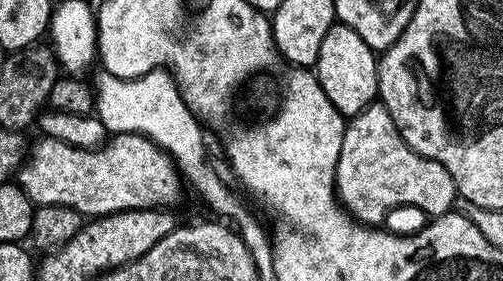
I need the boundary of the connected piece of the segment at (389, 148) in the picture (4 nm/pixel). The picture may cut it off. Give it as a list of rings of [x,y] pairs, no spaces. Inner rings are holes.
[[[374,101],[348,120],[337,162],[337,197],[356,222],[362,225],[381,225],[384,224],[381,222],[384,221],[385,214],[396,207],[418,207],[419,210],[426,211],[426,216],[429,217],[448,215],[454,210],[454,200],[458,193],[451,181],[451,173],[447,173],[439,161],[431,161],[415,153],[415,149],[403,141],[395,121],[391,121],[391,113],[387,113],[380,101]]]

